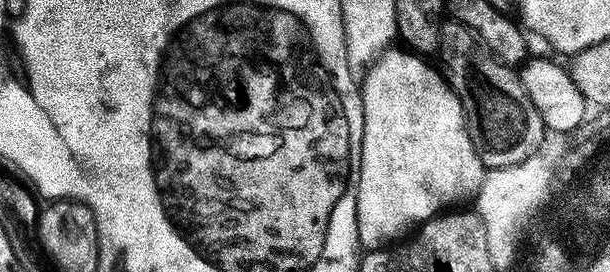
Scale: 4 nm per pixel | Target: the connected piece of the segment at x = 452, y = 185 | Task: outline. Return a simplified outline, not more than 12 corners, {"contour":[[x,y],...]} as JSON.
{"contour":[[409,49],[363,81],[366,252],[472,204],[453,84]]}

